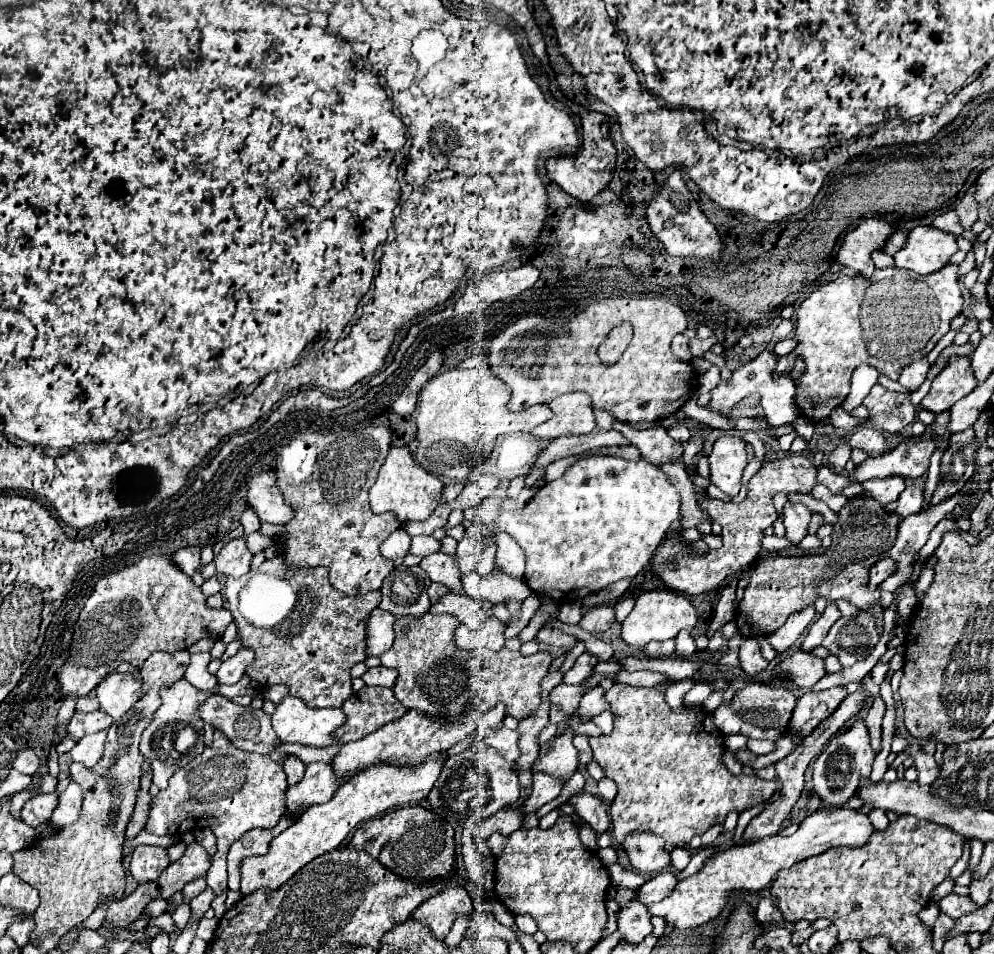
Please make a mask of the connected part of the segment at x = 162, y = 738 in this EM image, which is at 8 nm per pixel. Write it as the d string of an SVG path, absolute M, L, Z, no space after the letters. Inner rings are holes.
M185 678L177 680L175 684L171 686L163 686L161 688L161 706L155 710L153 714L153 720L149 722L149 726L143 730L143 736L141 736L141 754L145 758L151 760L151 768L153 768L153 782L159 786L159 788L165 788L167 786L167 780L169 776L177 770L177 766L183 766L183 764L189 764L189 760L197 754L203 752L203 720L197 716L197 704L201 704L201 700L209 696L209 692L201 692L197 690L195 686L191 686ZM185 728L193 728L195 730L195 742L185 748L183 752L177 750L177 738L181 736L181 732Z

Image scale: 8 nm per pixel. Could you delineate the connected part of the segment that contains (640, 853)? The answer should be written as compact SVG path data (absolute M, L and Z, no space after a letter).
M649 832L631 834L629 838L625 838L623 848L633 868L641 874L659 874L671 864L669 854L663 848L661 836L653 836Z

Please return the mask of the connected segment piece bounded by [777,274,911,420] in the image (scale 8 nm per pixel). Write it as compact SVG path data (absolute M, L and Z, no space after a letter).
M841 276L829 284L819 286L809 298L805 298L797 310L797 348L783 356L777 364L777 372L785 372L789 376L789 370L793 368L793 360L797 356L803 356L805 360L805 372L797 380L797 406L801 414L805 414L811 420L821 420L831 414L835 406L839 406L845 396L849 394L849 380L851 372L865 363L869 366L877 366L877 370L891 378L897 380L901 370L911 363L911 360L877 360L877 356L869 356L865 352L863 344L863 334L861 332L861 306L863 306L863 296L865 288L869 288L869 278L865 276Z

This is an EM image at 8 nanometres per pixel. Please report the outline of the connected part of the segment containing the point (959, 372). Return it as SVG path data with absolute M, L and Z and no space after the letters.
M953 354L949 364L933 378L929 394L921 400L921 408L941 414L949 410L957 400L967 396L977 386L971 362L967 356Z

